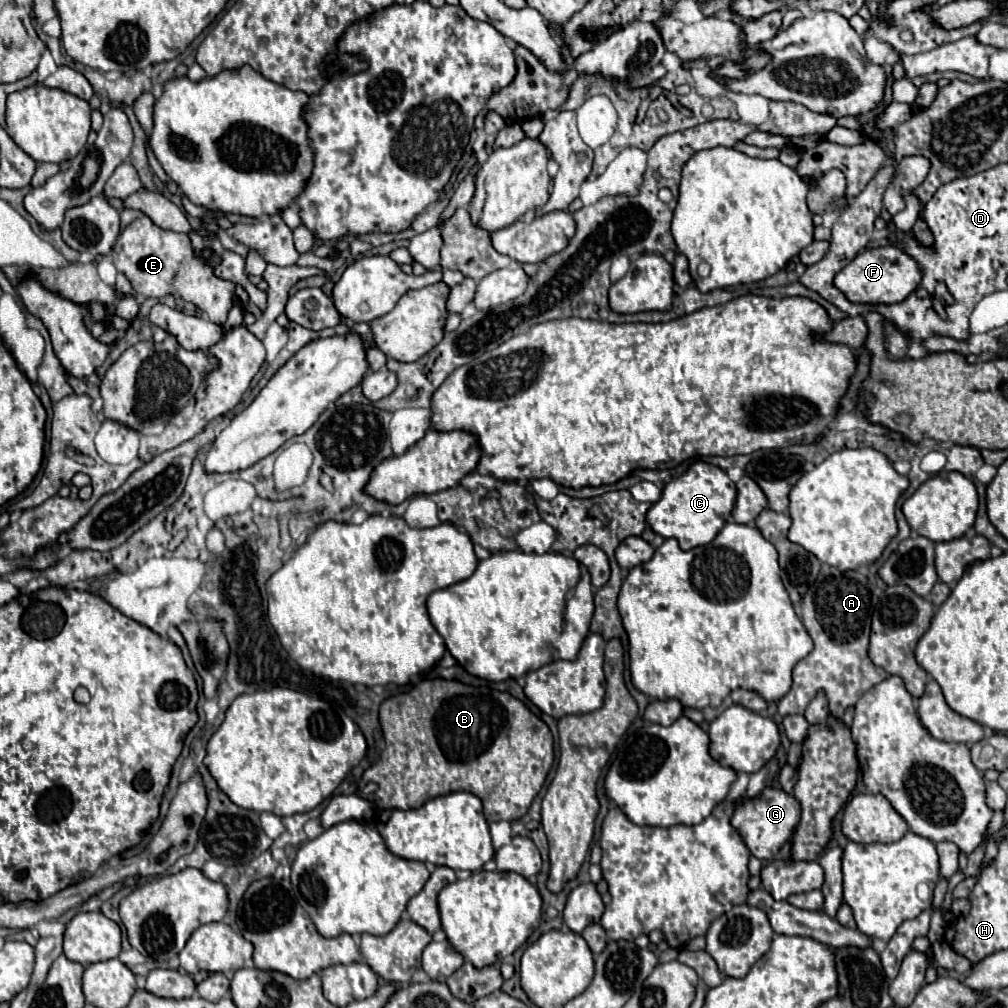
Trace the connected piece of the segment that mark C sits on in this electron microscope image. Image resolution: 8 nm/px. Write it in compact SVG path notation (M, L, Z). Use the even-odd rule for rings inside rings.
M694 461L686 473L664 485L660 501L646 513L646 523L654 529L654 533L674 537L680 547L688 551L710 543L710 539L714 539L714 535L724 527L734 507L734 495L736 485L730 481L726 471L704 461Z

